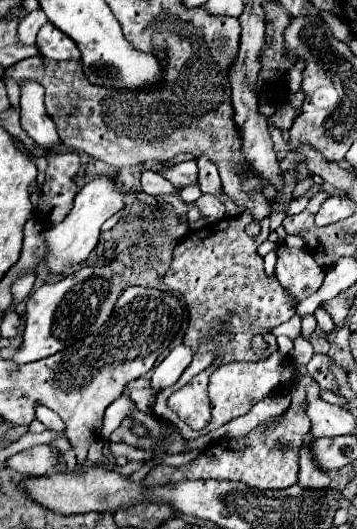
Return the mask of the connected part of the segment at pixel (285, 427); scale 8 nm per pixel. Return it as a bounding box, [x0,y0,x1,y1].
[143,388,311,490]

